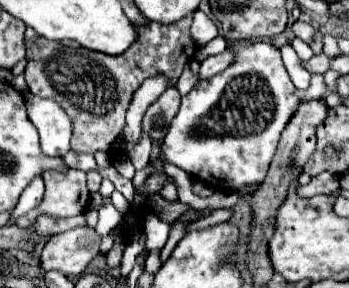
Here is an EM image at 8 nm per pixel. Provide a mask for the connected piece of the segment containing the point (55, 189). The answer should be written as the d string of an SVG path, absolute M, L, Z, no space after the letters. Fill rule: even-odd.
M46 170L42 178L46 184L44 200L40 202L40 206L36 206L34 210L16 220L18 228L22 230L32 228L32 222L36 222L36 218L42 214L56 218L70 218L82 214L84 208L88 206L90 196L86 188L86 174L82 170L68 170L68 172Z

